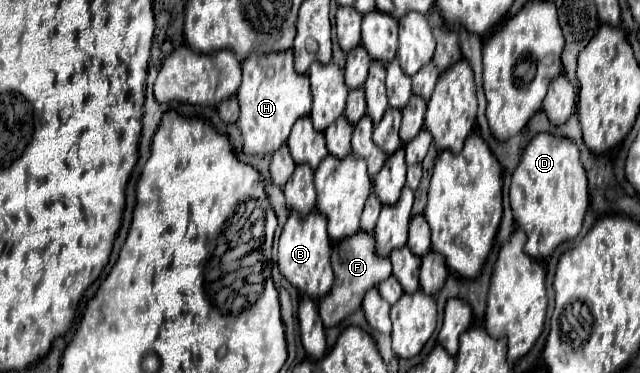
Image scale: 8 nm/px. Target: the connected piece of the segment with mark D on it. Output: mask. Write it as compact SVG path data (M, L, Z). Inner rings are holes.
M537 134L525 148L521 162L513 172L509 198L517 228L521 228L529 238L525 252L533 260L545 262L561 242L579 234L589 206L587 174L581 168L577 146L565 138Z

